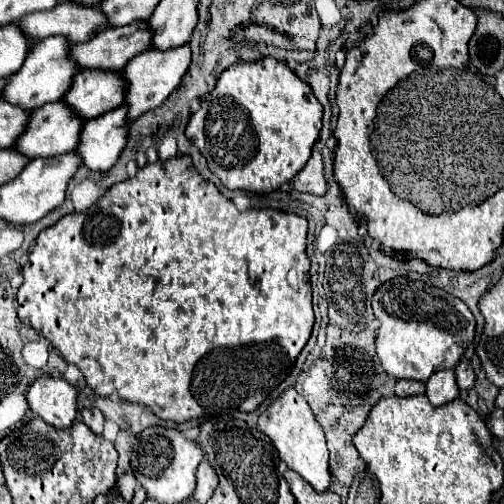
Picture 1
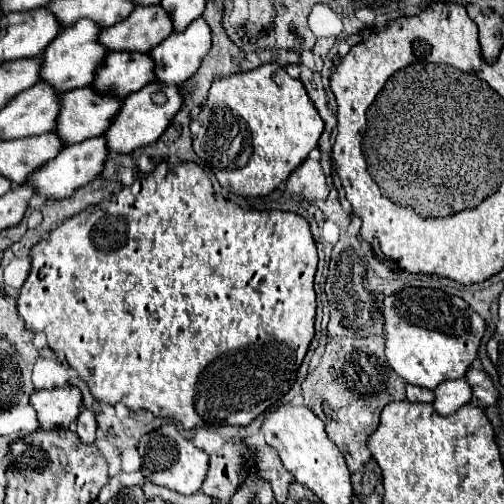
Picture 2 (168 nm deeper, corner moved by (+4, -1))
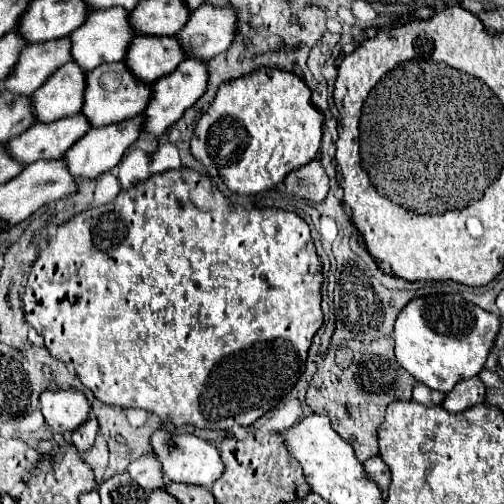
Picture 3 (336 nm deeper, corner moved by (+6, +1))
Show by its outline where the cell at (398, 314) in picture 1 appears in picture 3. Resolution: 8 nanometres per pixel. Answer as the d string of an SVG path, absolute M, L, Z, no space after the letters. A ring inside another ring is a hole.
M428 295L414 299L400 311L394 325L396 359L416 381L448 393L462 379L484 369L486 357L500 331L500 319L468 301L462 295Z

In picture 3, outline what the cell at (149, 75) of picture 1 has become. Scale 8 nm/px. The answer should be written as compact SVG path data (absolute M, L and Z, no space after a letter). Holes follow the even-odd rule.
M200 5L190 15L190 23L178 33L182 47L190 57L212 59L226 51L236 37L238 13L232 5Z

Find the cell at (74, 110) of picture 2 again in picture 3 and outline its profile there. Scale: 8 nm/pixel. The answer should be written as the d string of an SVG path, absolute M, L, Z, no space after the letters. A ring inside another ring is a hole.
M124 61L120 63L102 63L100 67L88 73L88 87L84 95L82 113L88 117L92 127L100 127L104 123L118 123L130 117L140 115L152 99L152 89L148 83L136 79Z

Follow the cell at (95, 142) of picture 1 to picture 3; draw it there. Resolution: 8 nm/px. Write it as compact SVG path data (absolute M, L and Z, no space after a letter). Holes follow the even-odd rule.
M192 57L192 59L186 59L184 63L180 63L180 67L176 67L174 73L152 83L154 95L152 95L148 109L144 111L144 115L148 117L148 121L144 123L144 131L162 135L172 123L176 123L184 115L184 111L188 107L192 107L206 93L206 87L208 87L208 61Z

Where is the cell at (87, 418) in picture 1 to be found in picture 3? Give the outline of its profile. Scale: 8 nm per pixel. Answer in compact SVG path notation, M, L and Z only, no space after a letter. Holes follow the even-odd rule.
M94 417L88 419L88 423L82 423L80 429L76 429L76 431L72 433L72 443L74 443L74 447L76 447L80 453L88 451L88 449L94 445L96 431L98 431L98 421L96 421Z

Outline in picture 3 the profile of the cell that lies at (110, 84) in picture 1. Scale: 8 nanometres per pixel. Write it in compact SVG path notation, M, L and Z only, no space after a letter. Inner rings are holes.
M136 35L126 55L126 65L140 81L154 83L156 79L172 73L186 59L188 55L178 37Z

